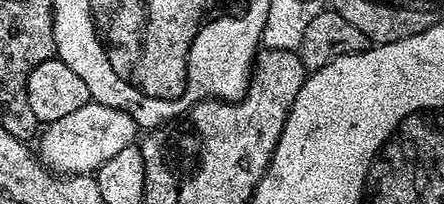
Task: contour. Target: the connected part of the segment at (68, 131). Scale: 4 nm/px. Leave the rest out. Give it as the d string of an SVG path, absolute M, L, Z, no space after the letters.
M96 102L79 106L79 110L67 114L67 118L51 122L44 132L45 145L41 152L39 148L39 156L45 167L57 174L96 173L97 169L103 166L103 162L115 158L119 150L134 147L139 136L137 123L133 121L131 114Z

